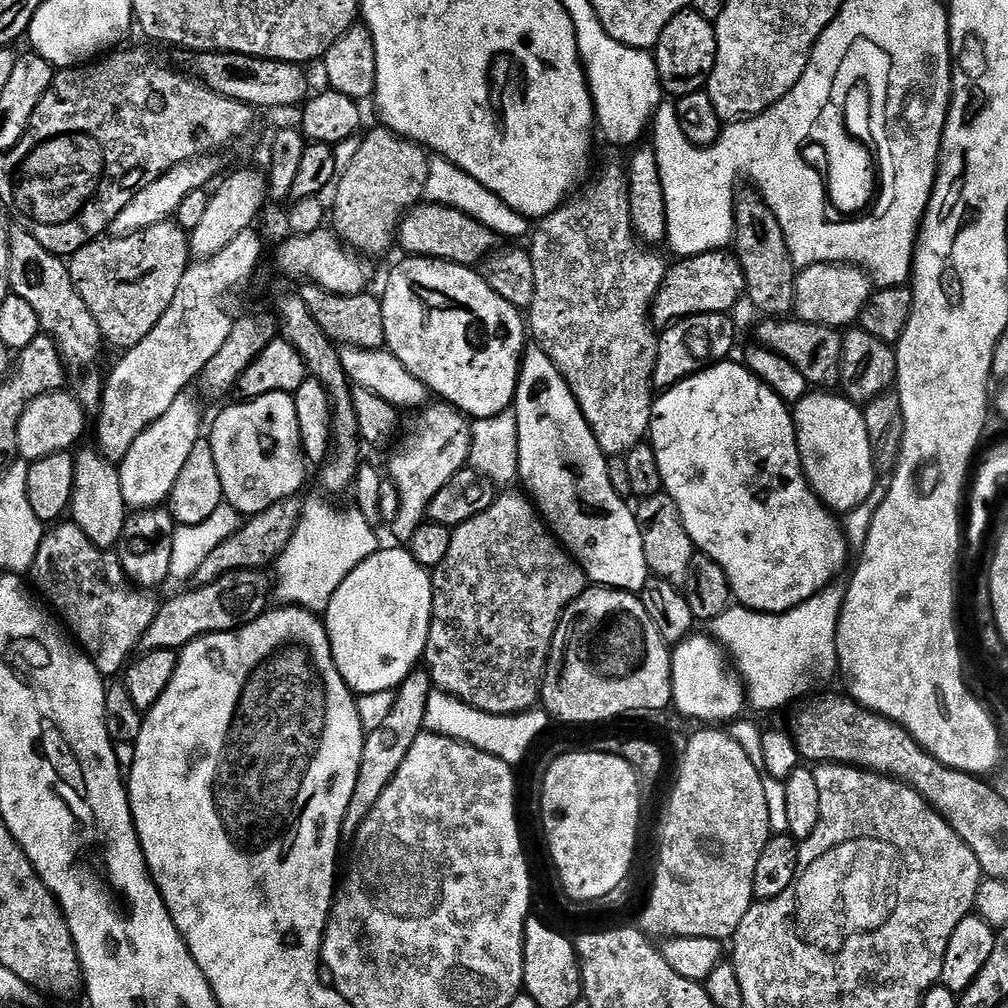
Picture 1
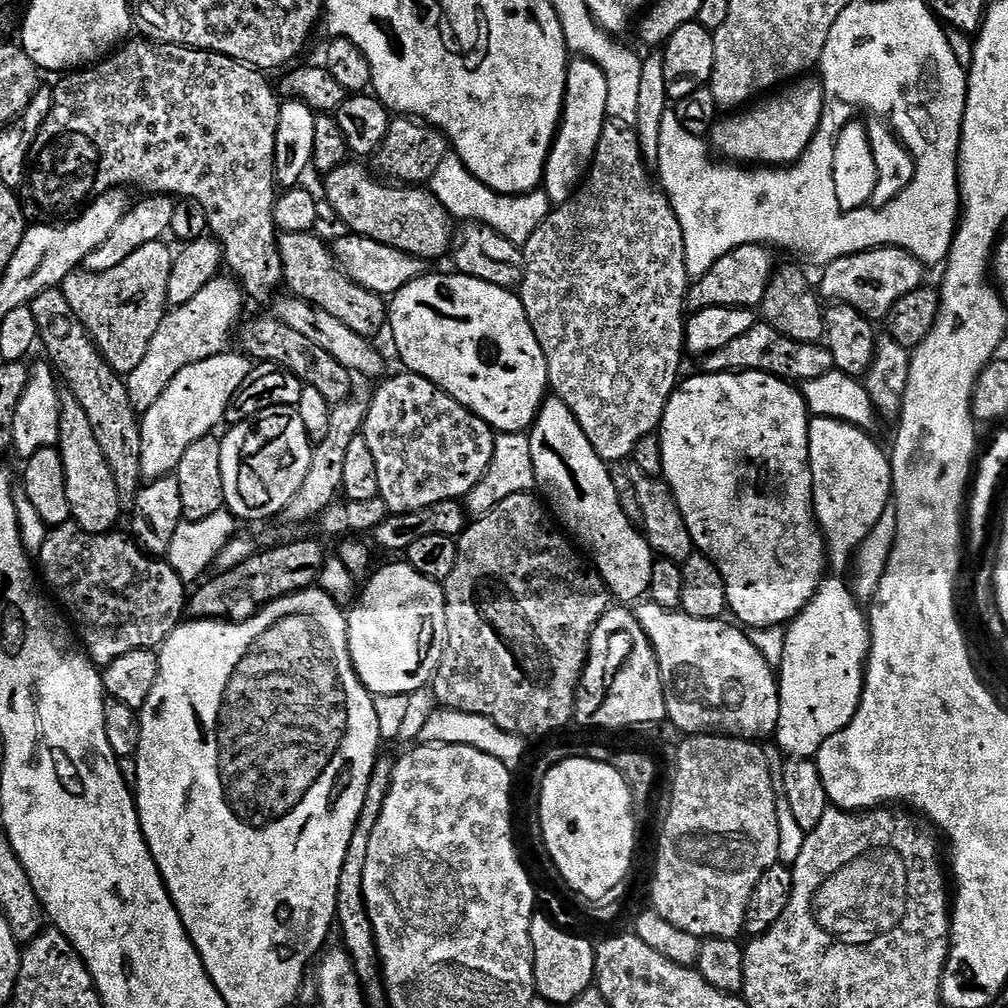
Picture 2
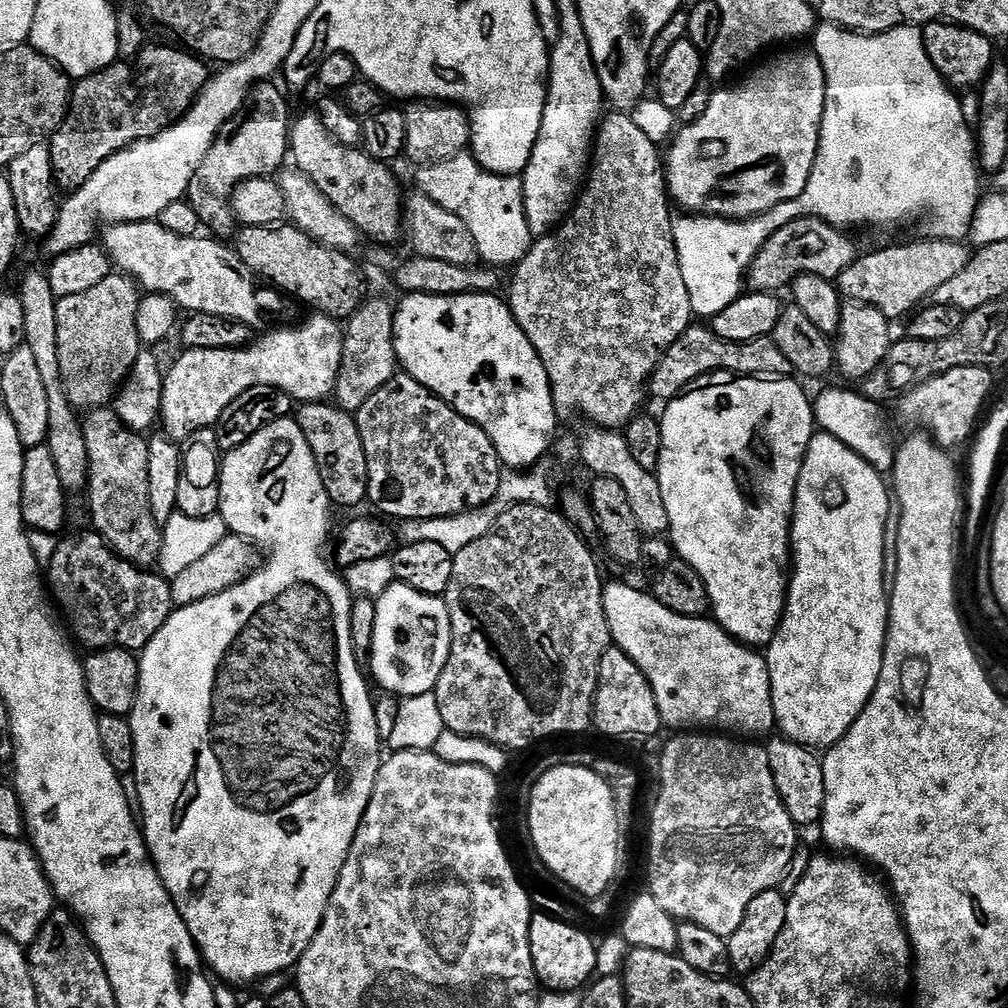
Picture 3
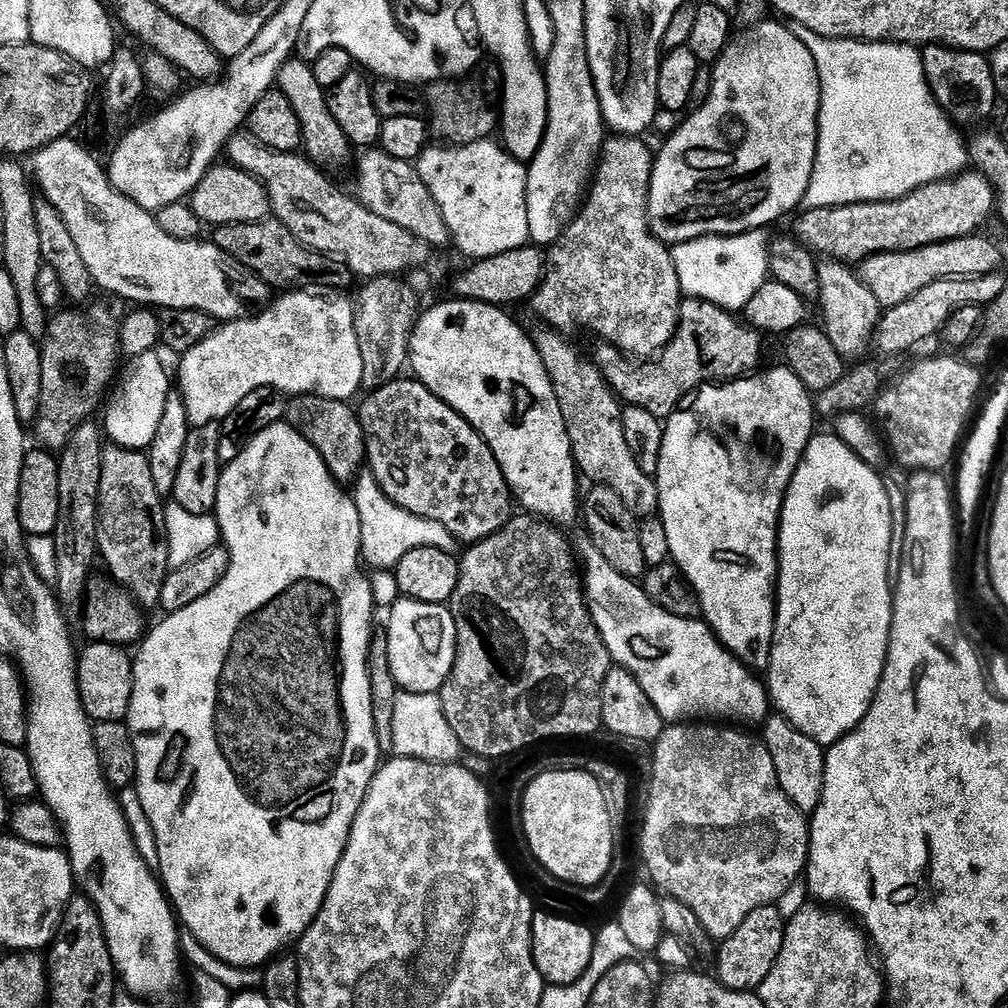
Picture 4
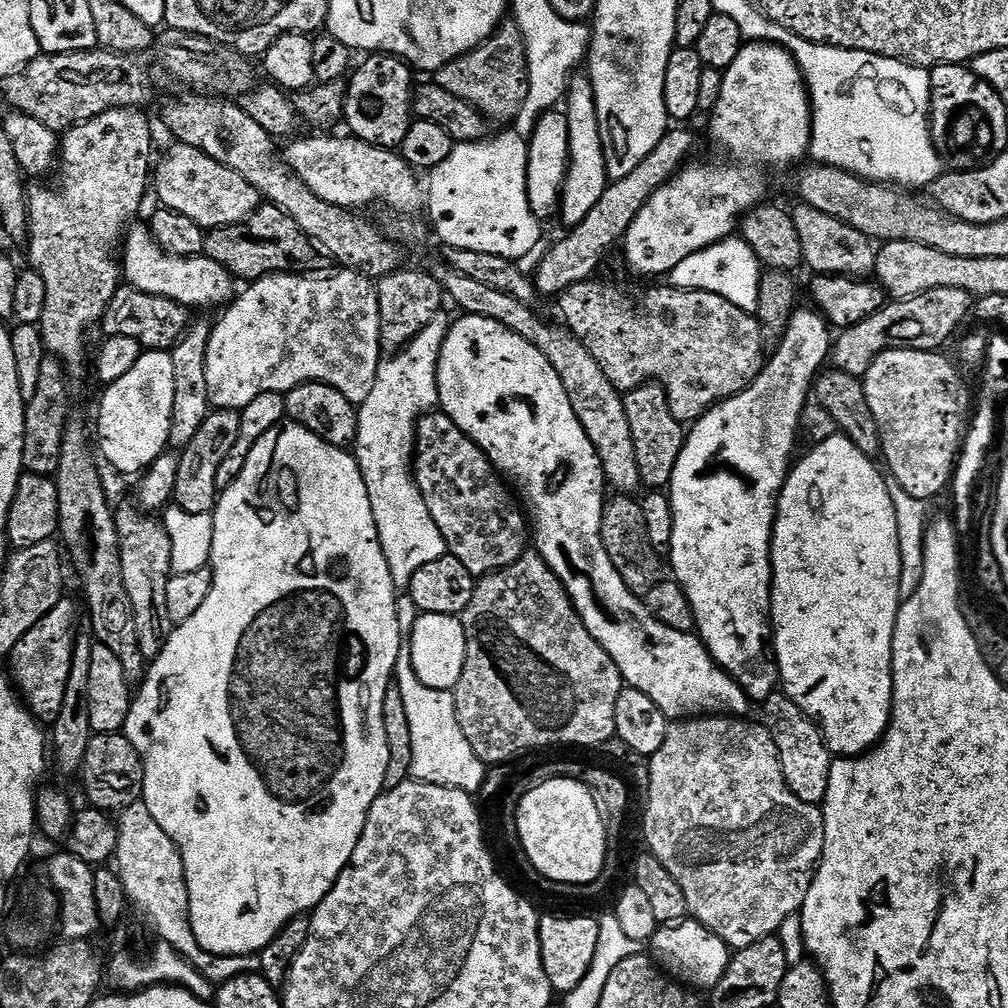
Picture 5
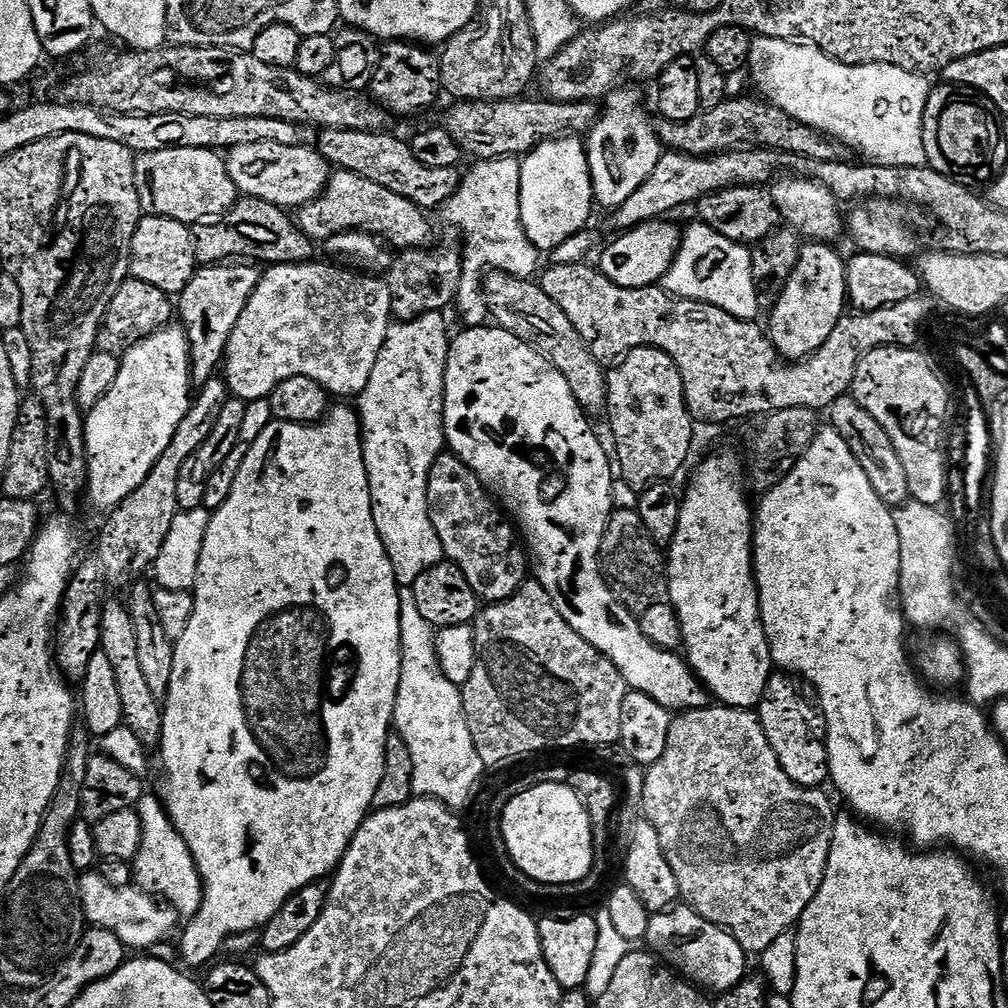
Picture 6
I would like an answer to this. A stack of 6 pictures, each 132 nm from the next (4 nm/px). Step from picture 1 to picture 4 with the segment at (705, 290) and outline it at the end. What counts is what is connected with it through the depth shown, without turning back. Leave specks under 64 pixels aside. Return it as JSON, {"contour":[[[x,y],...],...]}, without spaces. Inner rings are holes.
{"contour":[[[965,170],[949,179],[936,180],[933,184],[927,184],[921,188],[916,188],[910,194],[900,197],[899,200],[875,200],[874,202],[866,202],[865,204],[847,204],[846,206],[838,206],[837,208],[808,208],[805,211],[805,216],[800,216],[796,220],[796,229],[794,235],[801,245],[805,248],[810,248],[817,253],[824,253],[827,257],[841,261],[849,266],[859,265],[861,262],[868,259],[869,256],[877,256],[883,252],[909,252],[910,250],[918,250],[924,248],[927,244],[940,244],[944,240],[957,240],[963,236],[971,236],[979,233],[980,228],[987,222],[998,208],[998,193],[993,187],[991,180],[982,172],[975,170]]]}

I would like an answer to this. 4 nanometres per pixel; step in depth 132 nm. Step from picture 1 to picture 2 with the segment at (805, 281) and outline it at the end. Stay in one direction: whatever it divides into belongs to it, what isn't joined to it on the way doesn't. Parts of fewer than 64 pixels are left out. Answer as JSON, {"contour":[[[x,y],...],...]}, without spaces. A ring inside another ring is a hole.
{"contour":[[[869,248],[866,252],[829,260],[823,268],[820,288],[818,284],[819,295],[825,301],[828,299],[828,302],[848,304],[865,314],[878,312],[880,316],[887,315],[890,306],[902,294],[908,294],[925,283],[925,265],[902,248]]]}

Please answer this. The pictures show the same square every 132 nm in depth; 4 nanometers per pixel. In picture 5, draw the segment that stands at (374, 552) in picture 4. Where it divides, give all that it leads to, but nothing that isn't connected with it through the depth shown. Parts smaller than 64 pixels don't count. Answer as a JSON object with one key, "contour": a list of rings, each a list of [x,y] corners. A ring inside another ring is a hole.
{"contour":[[[437,312],[411,342],[399,352],[381,359],[370,395],[366,402],[358,405],[356,414],[354,455],[366,482],[366,494],[370,494],[380,545],[386,554],[392,580],[400,590],[407,589],[414,574],[418,574],[426,562],[434,562],[446,552],[442,534],[434,518],[430,518],[430,510],[426,510],[426,502],[409,468],[414,460],[416,423],[440,402],[436,371],[442,342],[450,327],[450,316],[446,312]]]}

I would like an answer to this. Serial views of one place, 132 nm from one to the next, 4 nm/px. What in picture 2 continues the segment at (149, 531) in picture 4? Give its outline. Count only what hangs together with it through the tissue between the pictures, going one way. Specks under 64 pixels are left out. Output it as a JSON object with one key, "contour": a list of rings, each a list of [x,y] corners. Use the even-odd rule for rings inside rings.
{"contour":[[[51,288],[48,292],[38,294],[30,303],[37,323],[39,343],[44,343],[48,351],[55,375],[62,381],[63,387],[74,394],[78,406],[86,410],[94,438],[106,456],[106,462],[113,474],[121,497],[135,497],[137,488],[142,483],[140,475],[140,420],[135,408],[122,394],[122,388],[116,385],[117,373],[109,368],[99,348],[92,342],[91,336],[84,331],[84,325],[72,312],[60,288]]]}

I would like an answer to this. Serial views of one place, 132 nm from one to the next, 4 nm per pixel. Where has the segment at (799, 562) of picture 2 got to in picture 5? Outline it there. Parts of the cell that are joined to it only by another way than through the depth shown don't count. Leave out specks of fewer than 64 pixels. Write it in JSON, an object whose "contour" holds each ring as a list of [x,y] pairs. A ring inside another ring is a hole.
{"contour":[[[793,311],[792,320],[788,323],[788,329],[780,343],[775,345],[772,357],[767,357],[766,363],[761,367],[760,375],[746,390],[742,390],[737,396],[731,396],[728,400],[721,400],[713,406],[702,419],[696,421],[687,429],[684,437],[684,445],[678,454],[678,462],[674,466],[674,474],[670,485],[670,503],[674,514],[674,534],[670,545],[672,552],[672,568],[674,579],[684,590],[684,598],[688,607],[692,609],[692,618],[695,631],[704,642],[713,660],[736,681],[737,686],[748,696],[749,701],[762,702],[767,696],[771,696],[778,688],[778,669],[775,659],[770,655],[770,605],[772,602],[772,526],[776,515],[776,505],[784,481],[788,479],[790,465],[793,463],[792,451],[798,445],[798,431],[800,428],[800,415],[805,404],[809,403],[810,393],[814,388],[814,381],[818,373],[825,367],[830,356],[830,336],[828,340],[829,325],[819,311],[812,312]]]}

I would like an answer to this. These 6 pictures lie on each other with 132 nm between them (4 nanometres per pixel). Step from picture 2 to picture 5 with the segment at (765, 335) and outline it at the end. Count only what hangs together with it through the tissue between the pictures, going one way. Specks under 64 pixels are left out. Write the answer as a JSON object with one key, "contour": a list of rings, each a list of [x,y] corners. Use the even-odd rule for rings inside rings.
{"contour":[[[595,279],[583,280],[580,284],[570,286],[566,291],[560,293],[558,303],[560,303],[560,312],[564,315],[563,323],[569,332],[575,334],[580,339],[582,346],[586,346],[586,350],[590,350],[590,354],[594,358],[594,362],[598,362],[598,366],[602,368],[602,374],[606,374],[606,378],[612,385],[616,387],[617,392],[623,394],[634,390],[638,386],[649,382],[661,384],[665,394],[668,396],[668,405],[670,406],[670,414],[674,414],[674,418],[678,423],[691,426],[696,421],[710,411],[721,400],[728,400],[731,396],[737,396],[742,390],[746,390],[756,381],[760,375],[762,367],[762,356],[760,360],[760,348],[762,349],[762,341],[760,333],[755,327],[748,325],[750,320],[749,313],[743,312],[738,306],[734,306],[730,302],[726,302],[726,298],[722,298],[718,294],[710,294],[709,292],[698,292],[686,288],[674,288],[665,286],[665,288],[652,288],[640,300],[637,308],[632,308],[629,312],[620,312],[620,304],[624,304],[628,300],[628,296],[624,292],[619,292],[612,284],[596,284]]]}

